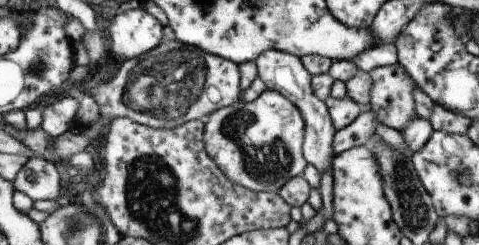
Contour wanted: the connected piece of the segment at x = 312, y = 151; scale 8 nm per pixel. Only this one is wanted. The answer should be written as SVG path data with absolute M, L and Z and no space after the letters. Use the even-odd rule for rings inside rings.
M266 50L255 62L258 78L262 79L267 89L278 91L300 110L305 121L304 159L307 163L312 163L321 174L328 173L332 169L332 161L335 158L332 153L332 141L337 129L332 123L326 103L314 95L311 85L312 75L304 67L301 58L280 50Z

